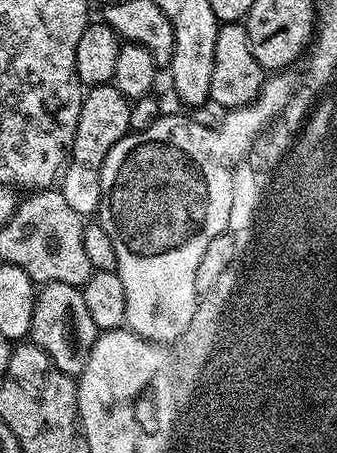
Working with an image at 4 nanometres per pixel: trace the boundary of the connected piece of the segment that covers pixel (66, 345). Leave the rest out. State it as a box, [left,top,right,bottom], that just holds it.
[29,281,98,379]

